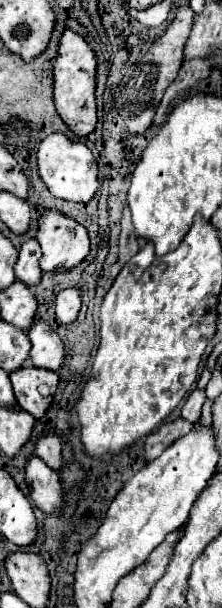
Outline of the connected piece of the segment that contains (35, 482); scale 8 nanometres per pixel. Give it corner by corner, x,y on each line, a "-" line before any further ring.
32,456
26,464
26,484
30,488
30,498
44,514
62,514
66,500
60,476
58,472
48,468
38,456

